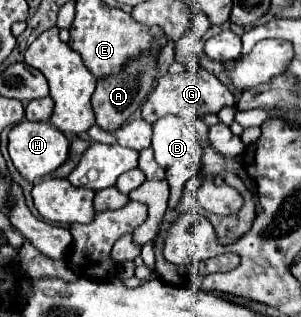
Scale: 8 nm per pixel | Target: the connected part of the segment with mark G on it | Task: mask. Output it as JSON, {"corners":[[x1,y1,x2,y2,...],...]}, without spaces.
{"corners":[[197,68,197,72,183,72,183,74,165,74,159,78,157,88,147,96,147,100,141,106,143,120,149,124,155,124,159,118,167,114,181,116,185,120,193,120,195,116,207,116,207,114,217,114,219,110,235,106,235,96,233,92,219,82,211,72,205,68]]}

